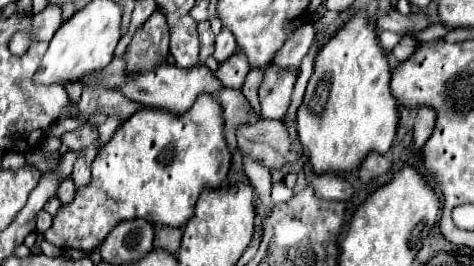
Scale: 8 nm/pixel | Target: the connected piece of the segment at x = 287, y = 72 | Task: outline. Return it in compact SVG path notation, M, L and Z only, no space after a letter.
M271 62L263 72L263 82L259 86L259 106L261 118L283 120L291 104L293 86L297 82L297 70L281 68Z

